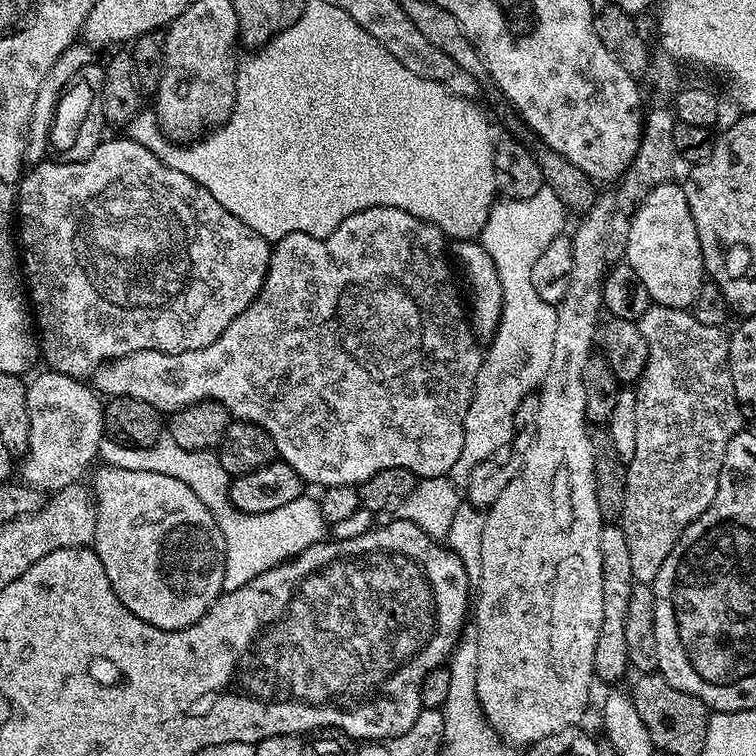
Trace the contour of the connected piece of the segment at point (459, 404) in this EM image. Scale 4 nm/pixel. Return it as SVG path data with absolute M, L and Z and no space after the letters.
M390 206L362 210L346 218L346 222L342 222L342 226L338 226L338 230L334 230L334 234L326 238L318 238L305 232L286 234L286 238L272 244L268 273L256 301L246 310L242 310L242 314L238 314L238 318L234 318L234 322L230 322L224 333L214 342L210 342L210 346L185 352L142 350L117 360L110 360L91 373L91 387L104 398L129 396L142 402L150 402L150 406L154 406L162 414L177 412L180 408L203 400L217 400L219 404L226 406L229 417L262 426L262 430L266 430L266 434L270 434L274 442L277 457L294 466L294 470L298 470L298 474L308 486L359 486L374 474L378 474L378 470L391 468L405 468L418 478L448 476L462 451L466 410L470 410L478 378L482 344L472 332L462 292L460 296L455 282L452 281L453 269L450 267L450 256L446 251L446 244L444 248L444 243L444 231L437 224L431 224L414 214L406 214L406 210Z

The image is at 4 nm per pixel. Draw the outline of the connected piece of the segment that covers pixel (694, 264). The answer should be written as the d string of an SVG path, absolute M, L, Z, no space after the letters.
M676 182L650 190L650 198L634 214L627 244L623 245L626 262L642 278L642 286L650 294L652 304L667 308L691 309L700 288L706 282L702 246L698 242L698 230L690 214L688 199L683 187Z

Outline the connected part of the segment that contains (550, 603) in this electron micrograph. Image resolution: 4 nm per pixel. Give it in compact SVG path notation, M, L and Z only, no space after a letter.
M597 195L594 206L583 215L576 233L570 239L574 250L574 270L570 270L570 286L560 299L556 310L558 331L554 334L554 358L550 358L550 370L546 370L546 378L538 389L538 410L536 411L536 437L530 450L524 455L524 464L520 473L502 490L502 494L487 509L485 530L482 533L482 566L480 579L474 584L474 623L478 630L478 664L477 668L477 702L484 719L495 729L495 735L506 745L531 746L550 734L558 734L558 730L566 730L581 723L584 711L588 708L588 691L594 685L594 646L598 646L598 634L602 630L602 554L598 547L598 534L602 534L605 521L598 506L596 497L596 471L594 470L594 454L592 453L592 437L590 425L586 419L584 396L586 388L581 387L582 370L586 370L586 362L593 351L592 343L598 340L598 325L602 319L604 306L604 277L606 263L604 255L610 251L608 231L612 221L612 212L616 209L616 201L611 195Z

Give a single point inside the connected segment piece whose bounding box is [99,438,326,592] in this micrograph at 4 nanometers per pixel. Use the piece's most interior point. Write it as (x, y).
(255, 543)

